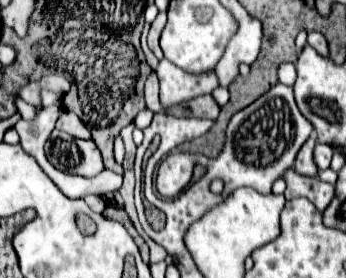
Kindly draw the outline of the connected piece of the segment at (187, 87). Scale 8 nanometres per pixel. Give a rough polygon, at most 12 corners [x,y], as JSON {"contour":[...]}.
{"contour":[[166,58],[154,70],[166,110],[219,85],[214,72],[188,74]]}

